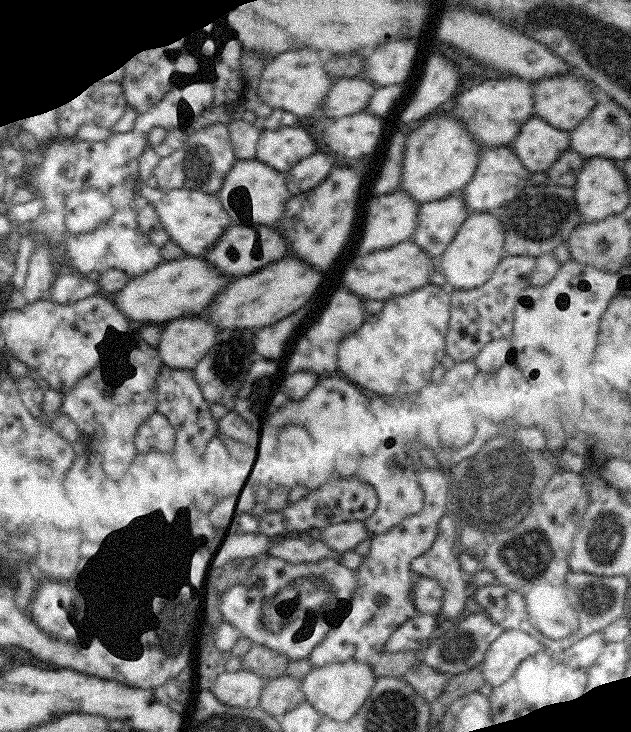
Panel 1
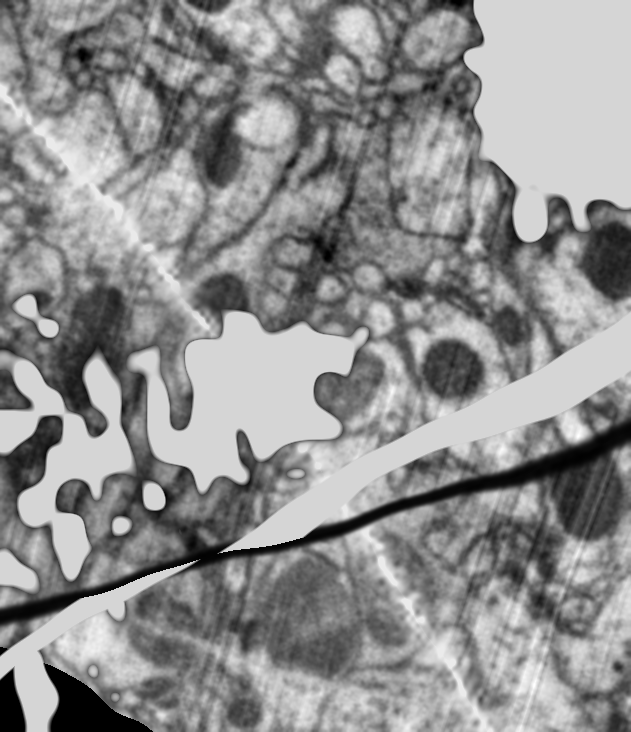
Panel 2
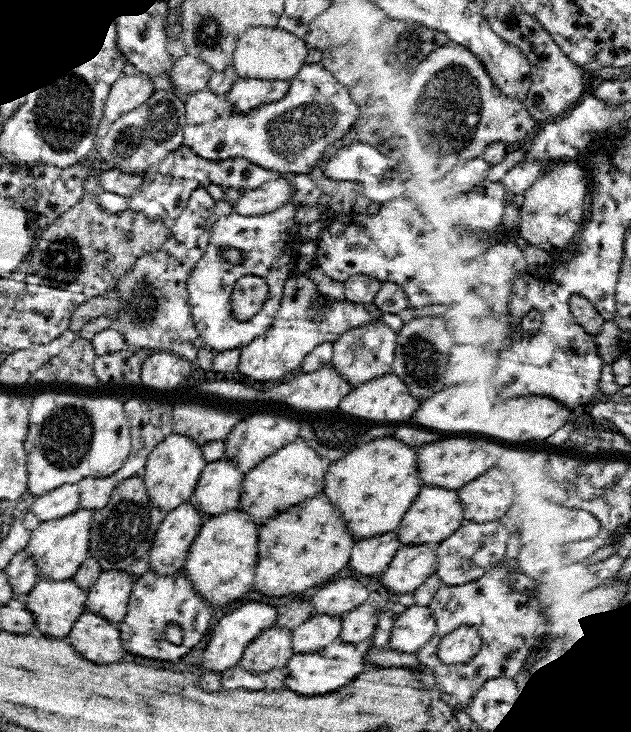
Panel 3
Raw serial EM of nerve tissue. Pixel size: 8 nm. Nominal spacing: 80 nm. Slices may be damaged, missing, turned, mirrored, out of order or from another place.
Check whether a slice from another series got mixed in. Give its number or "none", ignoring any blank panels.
2

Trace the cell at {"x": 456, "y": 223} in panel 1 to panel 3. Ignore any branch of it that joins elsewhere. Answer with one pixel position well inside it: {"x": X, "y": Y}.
{"x": 220, "y": 485}

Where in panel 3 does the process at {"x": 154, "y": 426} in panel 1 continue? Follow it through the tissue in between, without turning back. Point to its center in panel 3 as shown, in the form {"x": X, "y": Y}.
{"x": 395, "y": 243}

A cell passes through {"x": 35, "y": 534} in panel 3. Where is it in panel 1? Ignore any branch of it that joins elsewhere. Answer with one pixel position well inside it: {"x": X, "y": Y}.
{"x": 601, "y": 193}

